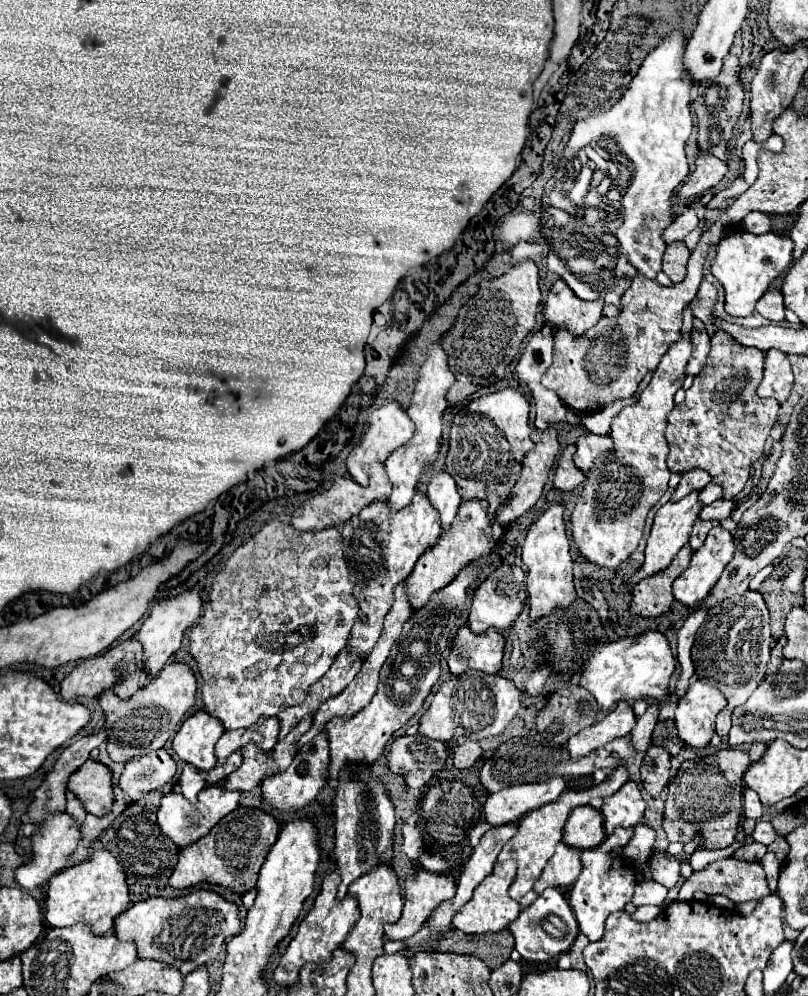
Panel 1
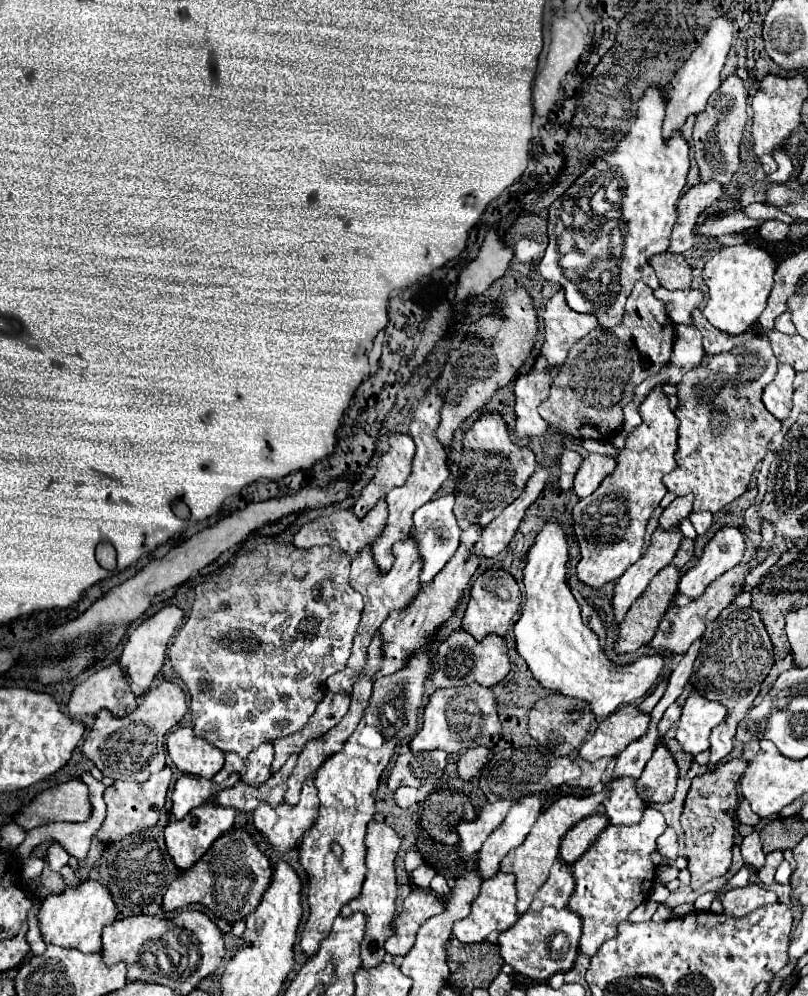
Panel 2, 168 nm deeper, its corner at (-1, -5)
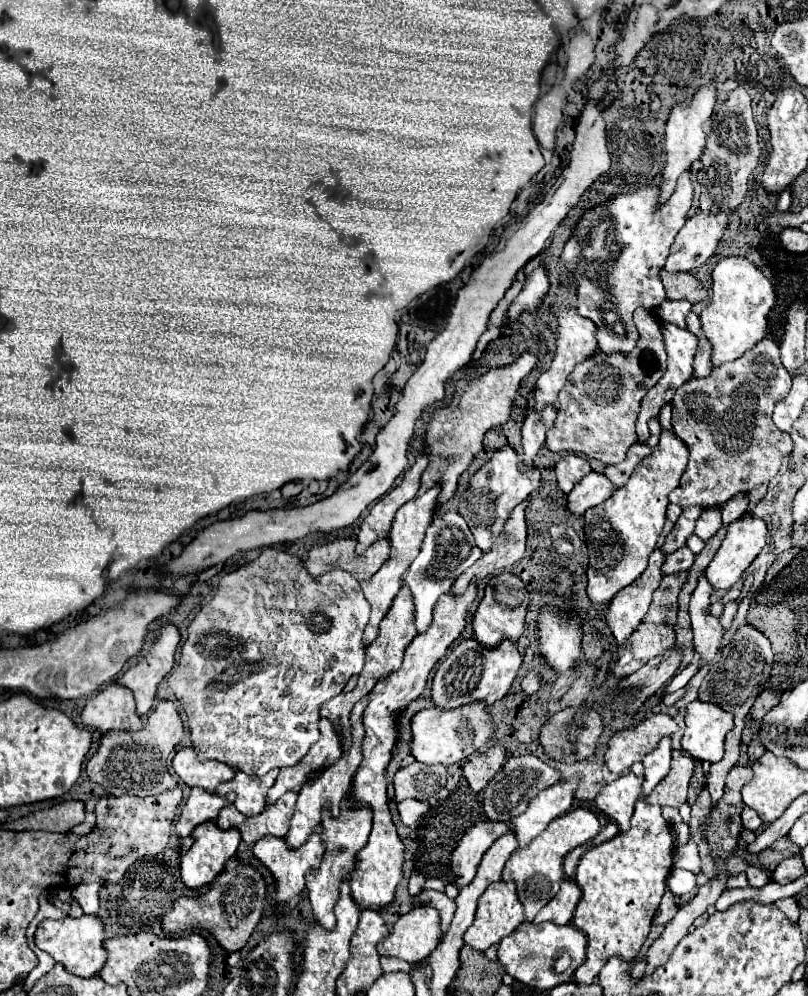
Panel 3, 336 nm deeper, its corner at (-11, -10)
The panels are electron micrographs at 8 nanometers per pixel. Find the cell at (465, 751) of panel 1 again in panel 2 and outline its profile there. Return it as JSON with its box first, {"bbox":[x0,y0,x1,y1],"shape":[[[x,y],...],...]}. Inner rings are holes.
{"bbox":[458,747,488,779],"shape":[[[472,747],[458,759],[458,775],[472,779],[488,763],[488,747]]]}

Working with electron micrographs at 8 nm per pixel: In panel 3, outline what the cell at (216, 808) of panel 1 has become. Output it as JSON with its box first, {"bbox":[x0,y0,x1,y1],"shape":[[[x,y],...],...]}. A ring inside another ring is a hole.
{"bbox":[180,824,240,890],"shape":[[[200,824],[194,830],[194,844],[180,856],[182,880],[190,890],[210,884],[236,854],[240,844],[238,832],[220,832],[214,824]]]}

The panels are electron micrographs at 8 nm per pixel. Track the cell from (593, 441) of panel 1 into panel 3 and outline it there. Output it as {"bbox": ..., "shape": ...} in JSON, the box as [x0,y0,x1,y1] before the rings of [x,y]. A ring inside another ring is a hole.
{"bbox":[568,472,614,516],"shape":[[[590,472],[568,494],[568,510],[576,516],[584,516],[588,508],[594,508],[604,500],[608,500],[612,492],[614,492],[614,484],[604,474]]]}

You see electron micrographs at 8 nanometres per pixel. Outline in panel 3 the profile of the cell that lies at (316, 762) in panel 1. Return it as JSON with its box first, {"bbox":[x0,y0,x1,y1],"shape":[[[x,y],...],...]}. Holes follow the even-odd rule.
{"bbox":[252,832,324,913],"shape":[[[314,832],[314,836],[310,836],[310,840],[298,848],[298,850],[290,850],[286,848],[286,842],[284,840],[278,840],[278,838],[272,838],[272,836],[266,836],[262,838],[258,844],[254,844],[252,848],[252,854],[256,860],[260,860],[272,874],[272,878],[276,880],[276,902],[280,906],[284,906],[283,912],[289,913],[294,910],[300,900],[302,900],[302,892],[306,888],[306,874],[314,868],[318,868],[318,864],[322,862],[322,854],[324,854],[324,844],[320,840],[320,834]]]}

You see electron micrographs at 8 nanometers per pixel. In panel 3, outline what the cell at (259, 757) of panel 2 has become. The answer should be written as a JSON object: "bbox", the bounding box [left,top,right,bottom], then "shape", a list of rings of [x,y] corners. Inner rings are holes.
{"bbox":[216,770,278,816],"shape":[[[278,770],[268,772],[266,776],[260,776],[258,780],[254,780],[252,776],[246,776],[244,772],[236,772],[234,780],[224,782],[216,788],[216,794],[226,796],[228,792],[234,792],[236,810],[242,812],[244,816],[256,816],[264,810],[266,794],[272,788],[272,784],[276,782],[276,776],[278,776]]]}

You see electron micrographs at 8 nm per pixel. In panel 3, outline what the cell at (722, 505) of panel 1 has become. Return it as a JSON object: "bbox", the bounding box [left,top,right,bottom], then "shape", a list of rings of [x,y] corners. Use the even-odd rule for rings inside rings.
{"bbox":[694,508,722,540],"shape":[[[706,508],[702,512],[702,516],[696,522],[696,530],[694,534],[702,540],[710,540],[722,526],[722,518],[720,518],[720,508]]]}

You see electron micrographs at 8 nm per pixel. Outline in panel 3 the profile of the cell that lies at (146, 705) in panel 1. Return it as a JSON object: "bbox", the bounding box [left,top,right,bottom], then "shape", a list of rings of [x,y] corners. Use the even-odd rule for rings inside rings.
{"bbox":[86,700,184,796],"shape":[[[162,700],[152,710],[146,726],[140,732],[108,732],[102,736],[98,752],[86,764],[88,778],[94,784],[102,786],[108,796],[156,796],[162,790],[172,790],[176,786],[176,780],[170,774],[170,760],[176,752],[176,746],[182,742],[182,736],[184,726],[176,704]]]}

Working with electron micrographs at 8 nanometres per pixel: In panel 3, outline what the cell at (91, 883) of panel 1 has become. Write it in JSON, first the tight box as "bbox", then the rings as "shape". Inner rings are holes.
{"bbox":[34,916,106,978],"shape":[[[82,916],[78,920],[66,918],[66,920],[44,920],[36,934],[34,942],[40,950],[48,952],[58,964],[62,964],[70,974],[80,978],[94,976],[102,964],[106,962],[106,950],[102,948],[102,936],[104,936],[104,924],[98,916]]]}

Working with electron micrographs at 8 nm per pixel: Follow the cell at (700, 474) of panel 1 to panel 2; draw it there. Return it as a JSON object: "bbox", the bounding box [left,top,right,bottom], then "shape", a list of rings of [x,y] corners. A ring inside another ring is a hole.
{"bbox":[660,495,694,529],"shape":[[[694,495],[676,497],[676,499],[664,509],[664,513],[662,513],[662,517],[660,517],[660,527],[670,529],[670,527],[678,525],[684,517],[688,517],[688,515],[692,513],[692,503],[694,503],[692,497],[694,497]]]}

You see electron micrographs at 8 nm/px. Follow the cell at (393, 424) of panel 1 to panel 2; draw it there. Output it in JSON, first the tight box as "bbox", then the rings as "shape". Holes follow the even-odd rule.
{"bbox":[354,433,414,517],"shape":[[[390,433],[388,451],[378,457],[374,477],[364,485],[354,511],[364,517],[392,487],[402,485],[410,475],[410,463],[414,457],[414,441],[406,433]]]}

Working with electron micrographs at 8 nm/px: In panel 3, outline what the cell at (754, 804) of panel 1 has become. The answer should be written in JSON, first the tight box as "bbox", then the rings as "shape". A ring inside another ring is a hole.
{"bbox":[742,808,762,832],"shape":[[[744,808],[742,810],[742,824],[744,824],[744,828],[748,828],[752,832],[762,828],[762,820],[758,818],[758,814],[752,808]]]}

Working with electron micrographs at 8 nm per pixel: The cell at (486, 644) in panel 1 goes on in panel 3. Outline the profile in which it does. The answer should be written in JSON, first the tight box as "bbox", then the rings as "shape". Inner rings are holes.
{"bbox":[432,638,522,710],"shape":[[[474,638],[462,640],[432,678],[432,702],[440,710],[454,710],[470,702],[486,702],[486,706],[490,706],[508,694],[520,664],[522,656],[510,640],[504,640],[496,648],[482,648]]]}

